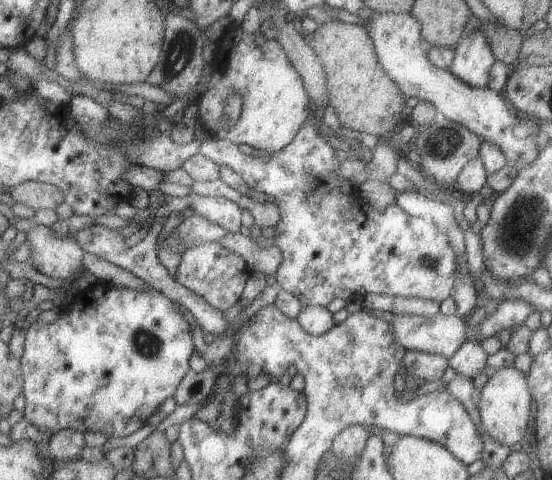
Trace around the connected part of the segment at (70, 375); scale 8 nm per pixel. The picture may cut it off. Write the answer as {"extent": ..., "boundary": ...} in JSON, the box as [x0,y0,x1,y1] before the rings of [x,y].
{"extent":[21,281,196,438],"boundary":[[[97,281],[93,288],[74,288],[70,305],[56,321],[35,321],[25,334],[24,353],[21,359],[25,378],[24,406],[21,408],[22,419],[39,431],[51,432],[52,435],[61,432],[63,429],[78,429],[84,433],[101,432],[108,438],[123,438],[123,436],[129,436],[129,434],[143,428],[147,424],[147,418],[157,412],[165,401],[168,401],[169,398],[176,398],[175,394],[180,389],[181,382],[184,381],[185,376],[191,370],[189,360],[191,360],[191,354],[196,350],[196,346],[193,346],[191,326],[185,320],[181,306],[173,301],[169,298],[169,295],[163,294],[160,290],[151,286],[149,290],[134,290],[130,287],[127,290],[119,290],[119,288],[109,287],[107,283]]]}

